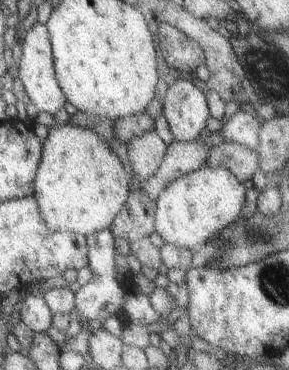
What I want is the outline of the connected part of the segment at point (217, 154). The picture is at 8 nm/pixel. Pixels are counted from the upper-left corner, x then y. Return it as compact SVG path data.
M224 141L211 145L202 166L219 166L232 173L238 182L248 185L259 167L255 150L240 144Z

